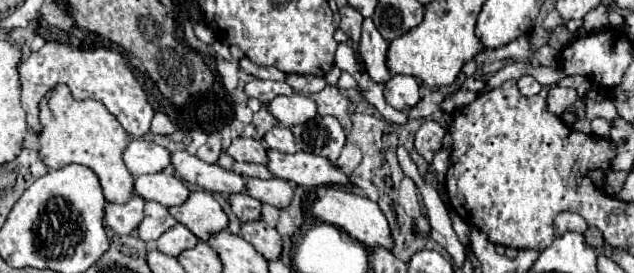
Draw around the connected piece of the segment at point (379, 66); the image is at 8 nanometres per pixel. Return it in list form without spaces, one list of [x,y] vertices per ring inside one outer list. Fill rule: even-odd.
[[[363,19],[363,33],[361,33],[361,45],[359,53],[365,61],[365,69],[369,77],[375,83],[387,83],[389,81],[389,69],[387,69],[387,45],[381,33],[375,29],[371,19]]]

